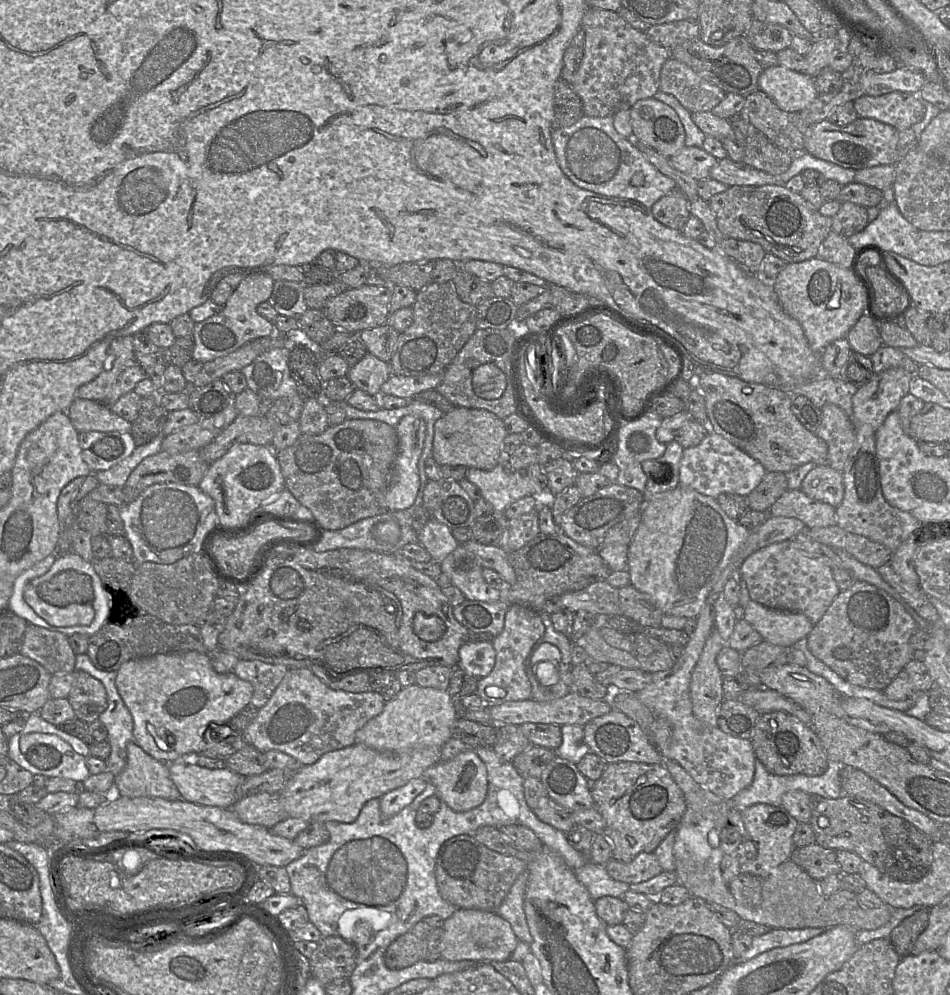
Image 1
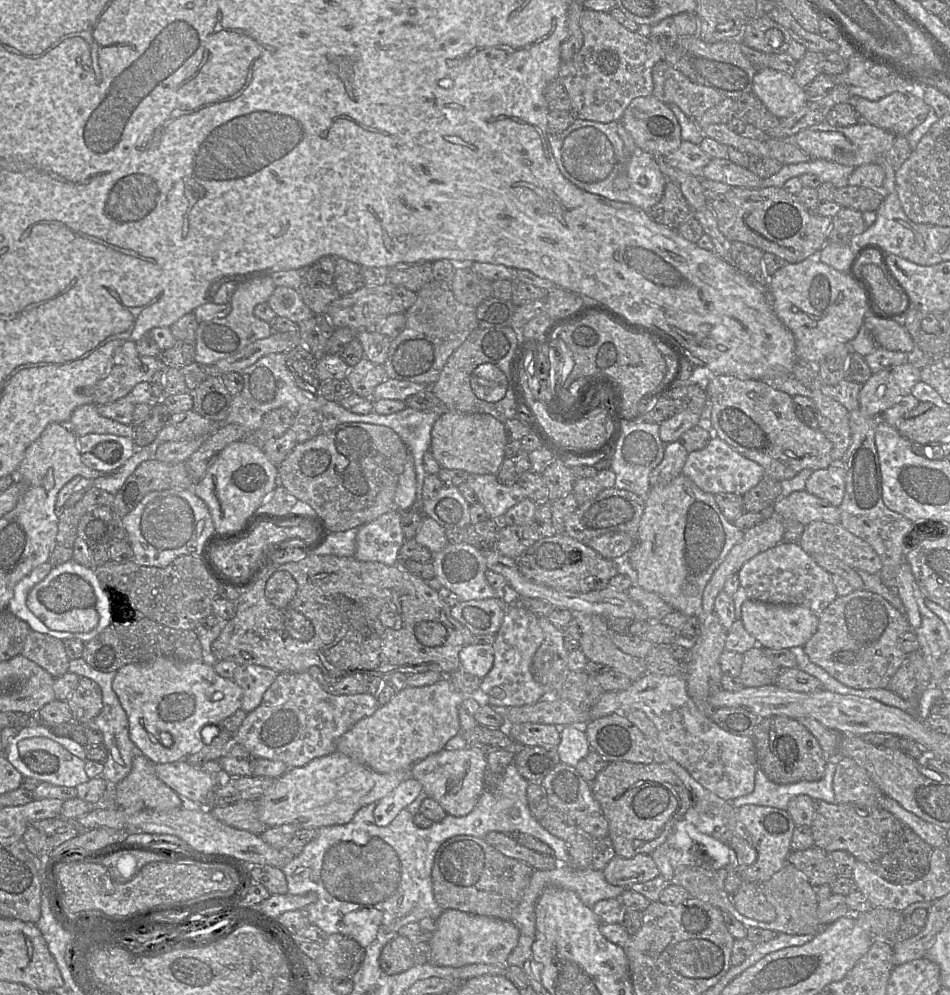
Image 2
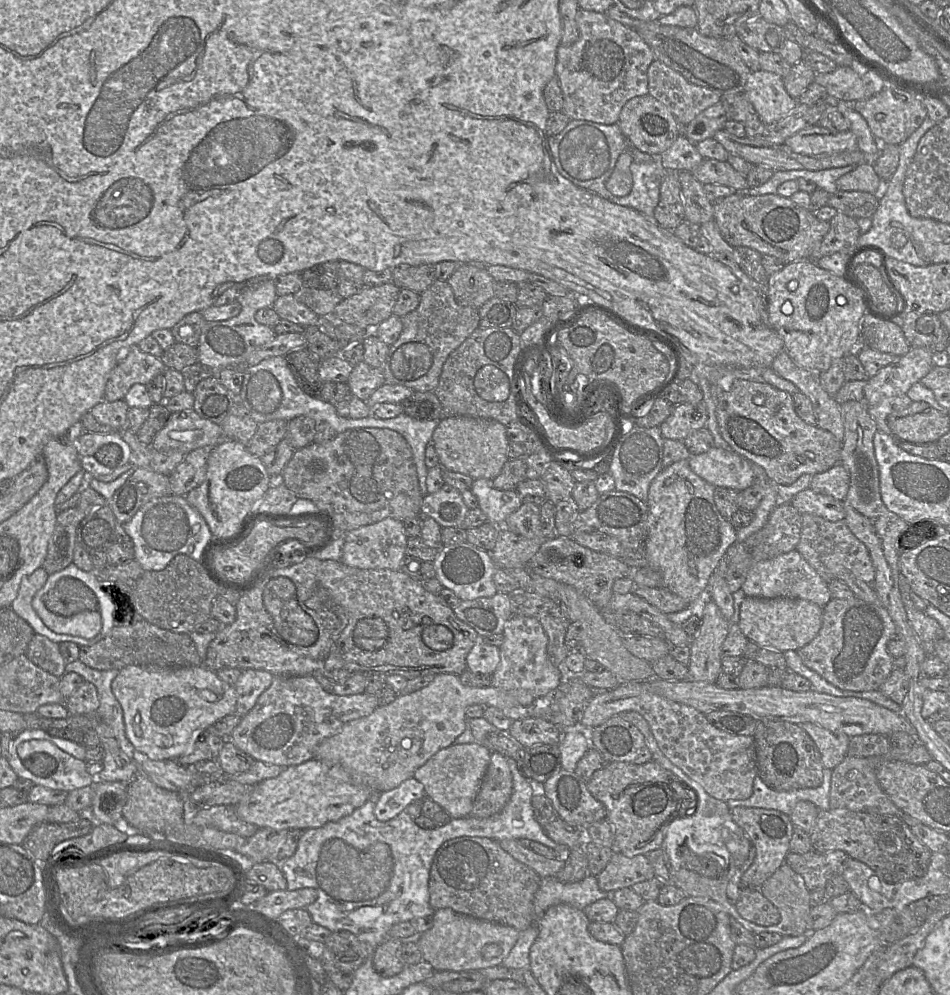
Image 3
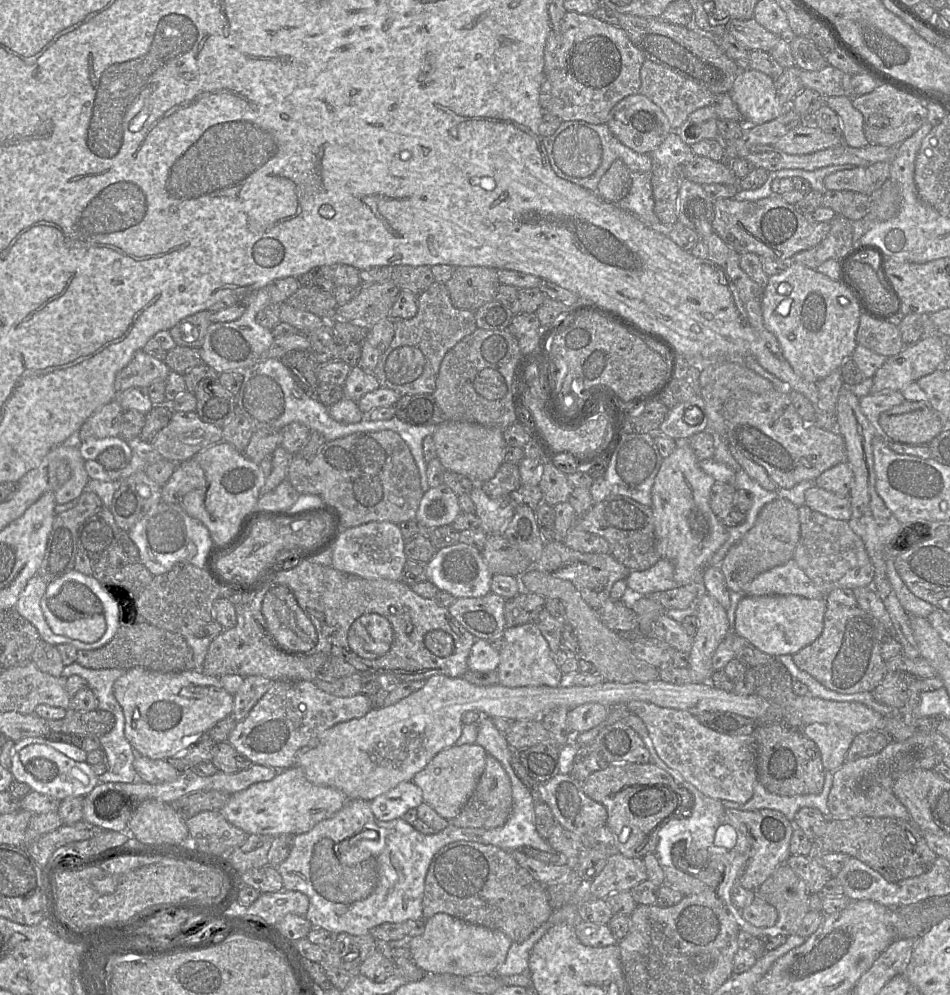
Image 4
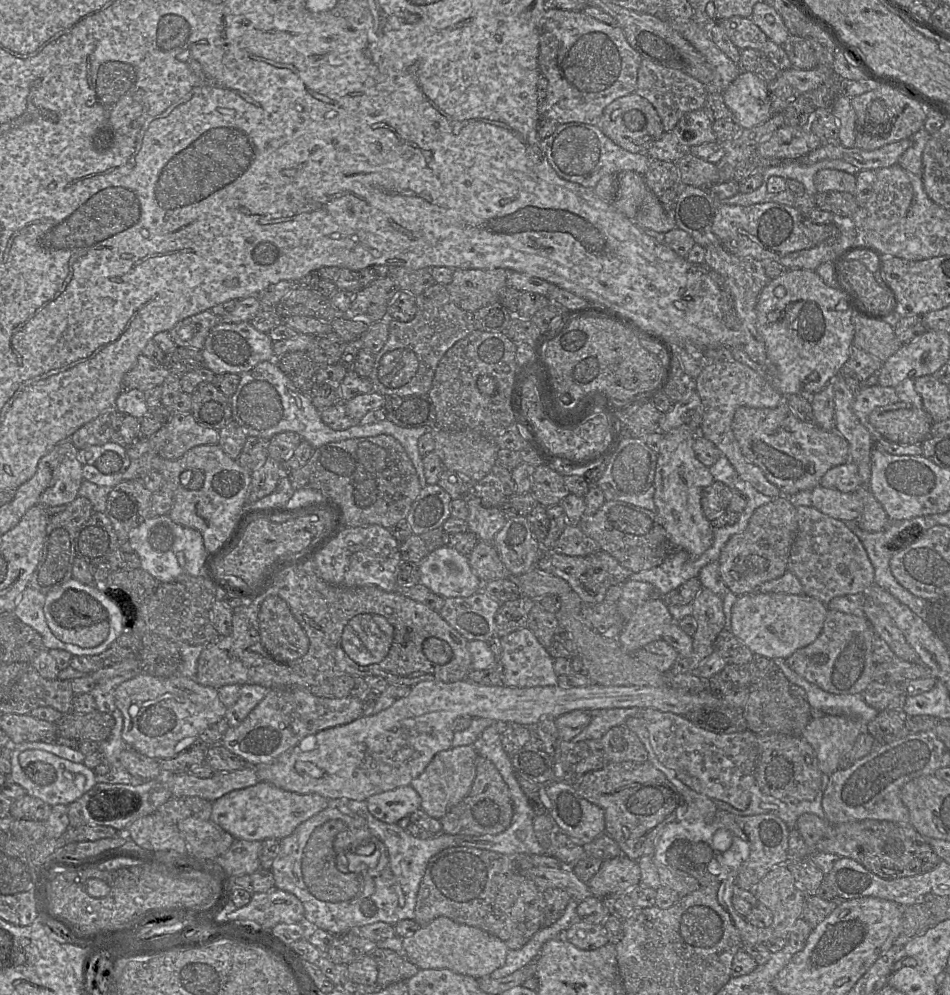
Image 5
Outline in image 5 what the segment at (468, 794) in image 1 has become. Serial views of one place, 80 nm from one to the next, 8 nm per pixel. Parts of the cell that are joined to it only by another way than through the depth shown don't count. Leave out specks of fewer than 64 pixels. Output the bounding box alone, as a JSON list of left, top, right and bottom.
[410,745,478,819]

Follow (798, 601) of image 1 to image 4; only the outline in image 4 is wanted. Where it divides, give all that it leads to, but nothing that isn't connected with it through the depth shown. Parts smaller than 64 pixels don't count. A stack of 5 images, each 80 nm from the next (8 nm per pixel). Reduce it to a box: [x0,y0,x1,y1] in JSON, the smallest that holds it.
[743,559,824,599]

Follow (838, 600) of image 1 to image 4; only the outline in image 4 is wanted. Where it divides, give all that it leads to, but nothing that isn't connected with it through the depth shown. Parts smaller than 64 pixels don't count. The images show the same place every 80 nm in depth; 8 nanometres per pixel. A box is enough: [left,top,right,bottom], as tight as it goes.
[792,604,887,694]

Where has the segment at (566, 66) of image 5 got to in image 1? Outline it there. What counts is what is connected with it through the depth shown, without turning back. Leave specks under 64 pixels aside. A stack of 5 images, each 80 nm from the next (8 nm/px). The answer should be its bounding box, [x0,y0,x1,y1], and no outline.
[570,8,671,116]

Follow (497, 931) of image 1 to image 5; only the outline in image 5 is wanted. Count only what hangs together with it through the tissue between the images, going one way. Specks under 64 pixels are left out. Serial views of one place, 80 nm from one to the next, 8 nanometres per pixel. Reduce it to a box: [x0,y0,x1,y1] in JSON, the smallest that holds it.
[401,916,508,979]

